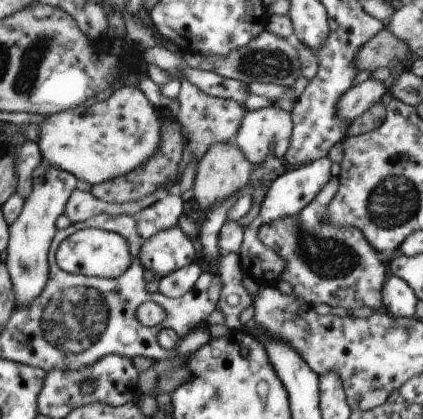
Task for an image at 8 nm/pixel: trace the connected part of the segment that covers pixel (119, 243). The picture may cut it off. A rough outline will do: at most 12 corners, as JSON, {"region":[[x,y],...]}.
{"region":[[98,228],[56,251],[70,274],[116,279],[130,265],[124,238]]}

